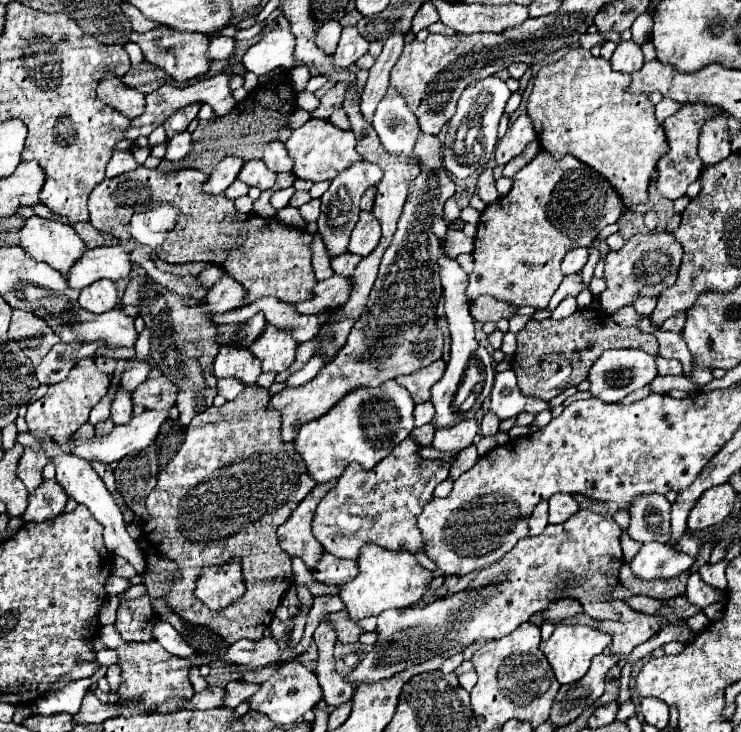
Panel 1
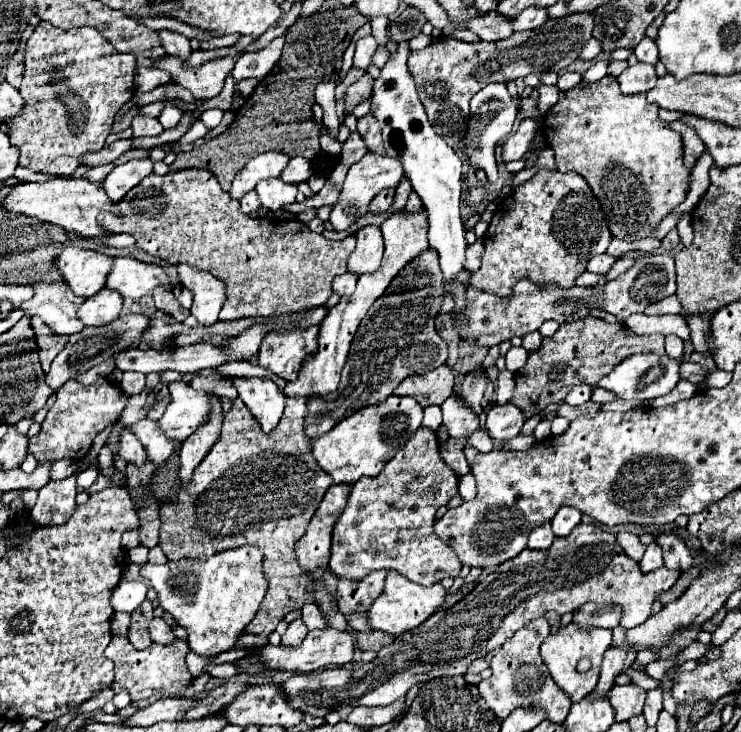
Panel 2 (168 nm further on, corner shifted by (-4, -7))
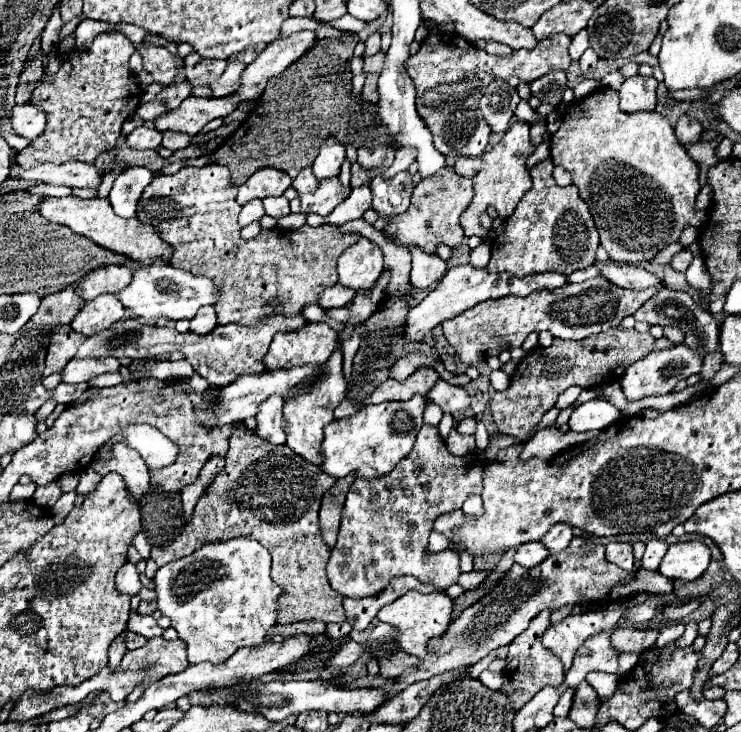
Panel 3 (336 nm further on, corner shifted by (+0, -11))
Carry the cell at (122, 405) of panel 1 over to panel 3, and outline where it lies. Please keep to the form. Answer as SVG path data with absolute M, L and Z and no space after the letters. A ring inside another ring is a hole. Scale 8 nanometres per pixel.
M114 441L112 445L112 459L108 459L106 463L92 463L94 471L98 475L108 475L108 473L120 473L126 489L130 491L130 495L140 501L148 491L150 491L150 477L148 477L148 467L144 463L144 459L140 457L140 453L136 449L130 449L126 443L122 441Z

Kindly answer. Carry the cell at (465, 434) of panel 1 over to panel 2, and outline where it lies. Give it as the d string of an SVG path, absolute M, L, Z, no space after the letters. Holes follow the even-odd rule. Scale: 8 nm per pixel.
M450 395L440 405L440 409L444 413L444 425L450 439L464 439L470 437L476 429L480 429L478 415L468 411L468 407L460 407L460 403L456 403L456 395Z

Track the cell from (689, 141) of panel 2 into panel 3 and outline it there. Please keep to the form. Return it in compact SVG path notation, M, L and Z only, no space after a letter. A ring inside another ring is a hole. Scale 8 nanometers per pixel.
M682 115L682 117L678 119L674 131L676 131L678 141L680 141L682 145L686 145L686 143L696 143L696 141L700 141L700 135L702 135L704 127L702 127L702 123L700 123L698 119L692 119L692 117L688 117L688 115Z

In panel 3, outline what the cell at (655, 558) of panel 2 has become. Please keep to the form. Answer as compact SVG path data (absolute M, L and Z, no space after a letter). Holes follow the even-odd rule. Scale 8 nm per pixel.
M652 539L646 543L646 551L642 557L642 567L648 571L658 571L658 565L662 561L662 557L666 555L666 541L664 539Z

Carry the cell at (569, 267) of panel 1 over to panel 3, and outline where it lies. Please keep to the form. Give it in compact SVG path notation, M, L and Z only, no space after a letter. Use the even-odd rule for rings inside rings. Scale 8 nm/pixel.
M606 263L602 269L602 275L608 277L614 285L626 287L626 289L648 289L648 287L660 287L664 285L662 279L658 279L654 273L646 271L640 265L616 265Z

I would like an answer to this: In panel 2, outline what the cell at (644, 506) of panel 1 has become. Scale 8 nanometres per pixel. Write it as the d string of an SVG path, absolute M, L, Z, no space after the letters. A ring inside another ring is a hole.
M658 533L654 535L654 543L658 543L664 551L664 565L668 569L688 569L692 565L692 551L682 543L676 533Z

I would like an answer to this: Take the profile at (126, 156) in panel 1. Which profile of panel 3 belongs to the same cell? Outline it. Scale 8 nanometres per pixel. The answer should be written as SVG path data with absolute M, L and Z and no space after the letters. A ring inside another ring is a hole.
M128 167L126 171L122 171L116 177L108 197L112 203L112 209L120 217L136 217L138 201L144 189L152 183L152 179L154 179L154 173L146 167Z

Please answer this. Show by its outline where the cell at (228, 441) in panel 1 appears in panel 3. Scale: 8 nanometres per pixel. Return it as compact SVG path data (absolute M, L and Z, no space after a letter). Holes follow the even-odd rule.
M236 427L230 437L226 469L216 475L216 483L212 483L208 495L204 495L196 505L192 523L188 523L182 535L170 545L160 549L152 547L152 559L162 567L194 553L206 543L250 537L270 551L272 577L276 583L286 587L286 595L280 597L278 623L310 619L326 623L346 621L342 597L332 591L326 577L330 547L322 541L318 521L320 501L334 483L334 477L292 453L288 445L270 445L254 431Z

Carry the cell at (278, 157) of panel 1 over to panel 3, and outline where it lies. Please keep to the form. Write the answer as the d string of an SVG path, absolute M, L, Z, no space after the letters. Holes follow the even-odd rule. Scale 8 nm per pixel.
M308 167L308 169L300 171L300 175L292 181L292 187L296 187L296 191L298 191L300 195L304 195L304 193L314 193L314 191L318 189L318 183L320 183L320 181L314 177L312 169Z

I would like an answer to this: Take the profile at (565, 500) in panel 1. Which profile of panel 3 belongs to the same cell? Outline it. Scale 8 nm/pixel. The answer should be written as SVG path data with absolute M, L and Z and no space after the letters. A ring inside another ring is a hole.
M558 523L554 525L542 539L540 543L544 543L544 547L550 551L550 553L560 553L568 547L570 539L572 539L572 527L568 527L566 523Z

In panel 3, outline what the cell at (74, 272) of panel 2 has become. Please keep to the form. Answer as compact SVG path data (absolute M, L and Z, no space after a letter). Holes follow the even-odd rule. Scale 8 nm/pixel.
M100 267L100 271L92 271L80 281L76 293L86 301L92 301L102 293L114 295L130 285L132 273L130 267Z

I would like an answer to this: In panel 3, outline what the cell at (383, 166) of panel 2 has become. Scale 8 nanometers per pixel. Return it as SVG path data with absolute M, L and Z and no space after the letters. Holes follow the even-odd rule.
M400 147L396 151L396 159L394 159L392 167L388 167L388 171L372 171L372 169L368 169L368 173L372 177L392 177L398 171L406 171L414 161L416 161L416 149L414 147Z

